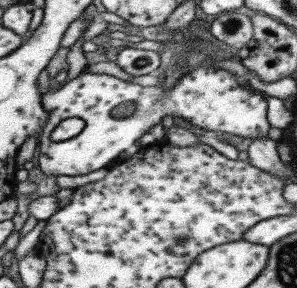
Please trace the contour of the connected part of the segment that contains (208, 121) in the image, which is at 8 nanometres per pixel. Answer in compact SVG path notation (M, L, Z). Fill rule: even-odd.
M196 67L188 71L178 79L170 90L162 90L161 80L150 86L140 86L132 82L122 81L108 74L80 71L80 73L68 82L56 87L56 83L49 86L47 92L41 94L41 107L49 112L43 129L38 135L38 166L44 176L80 176L88 174L92 170L104 168L108 162L112 162L126 146L137 142L140 137L154 124L160 123L163 116L170 114L172 117L180 117L198 128L208 132L216 133L218 130L240 138L264 138L268 132L266 121L266 101L262 95L251 93L250 89L242 89L234 80L233 74L218 69L218 67ZM65 118L80 118L84 121L81 132L60 142L50 141L50 132Z

